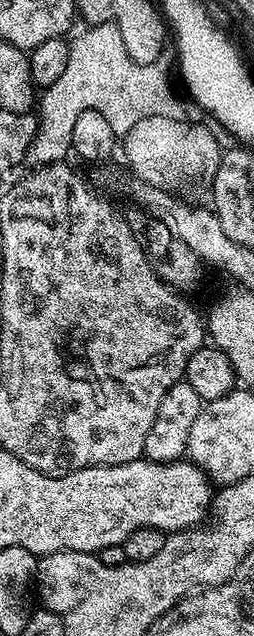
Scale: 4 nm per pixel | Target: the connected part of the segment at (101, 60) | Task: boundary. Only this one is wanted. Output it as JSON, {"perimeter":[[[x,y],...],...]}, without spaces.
{"perimeter":[[[99,21],[88,27],[91,28],[81,32],[77,41],[72,42],[69,65],[65,65],[63,76],[53,81],[53,85],[42,88],[38,96],[39,132],[27,150],[28,164],[64,162],[71,151],[73,121],[77,121],[77,117],[86,111],[101,113],[101,117],[109,121],[116,137],[125,136],[133,125],[147,117],[169,117],[174,121],[204,126],[212,140],[220,144],[232,142],[231,132],[225,129],[225,125],[221,125],[221,121],[204,111],[194,99],[175,92],[171,84],[171,67],[166,63],[166,58],[160,57],[155,63],[138,63],[129,57],[125,41],[121,41],[121,29],[117,29],[115,23]]]}

